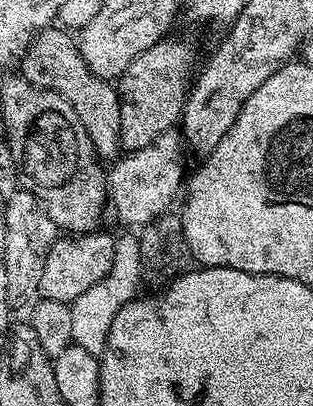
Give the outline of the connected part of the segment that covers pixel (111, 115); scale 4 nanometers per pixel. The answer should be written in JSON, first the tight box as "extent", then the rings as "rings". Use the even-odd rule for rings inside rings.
{"extent":[20,28,122,159],"rings":[[[62,28],[54,29],[42,30],[30,39],[30,46],[20,63],[21,77],[42,90],[54,90],[64,96],[64,100],[68,100],[68,104],[76,108],[76,116],[80,116],[80,124],[84,124],[99,159],[117,159],[122,144],[118,91],[107,79],[96,77],[88,68],[88,64],[84,64],[73,33]]]}

